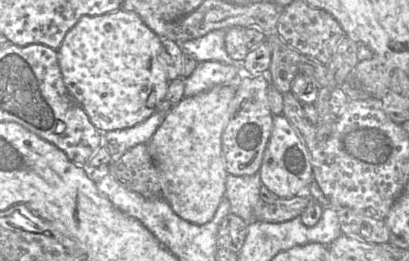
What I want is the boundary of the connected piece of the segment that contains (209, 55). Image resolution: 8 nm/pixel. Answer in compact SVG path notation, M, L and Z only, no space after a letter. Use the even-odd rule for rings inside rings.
M226 30L211 31L201 38L183 42L180 48L183 53L191 54L197 62L216 61L233 65L242 69L244 74L244 62L233 60L225 50Z

